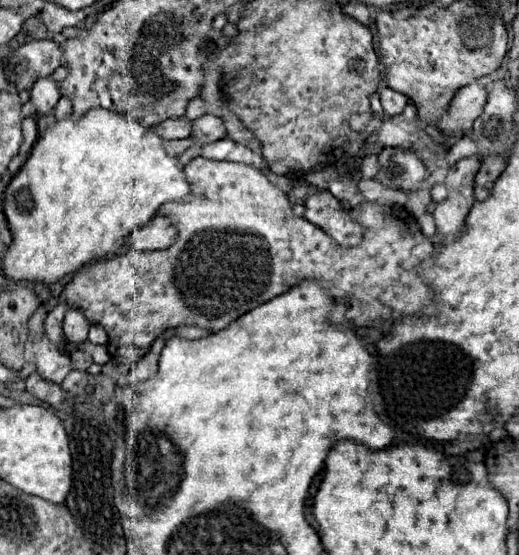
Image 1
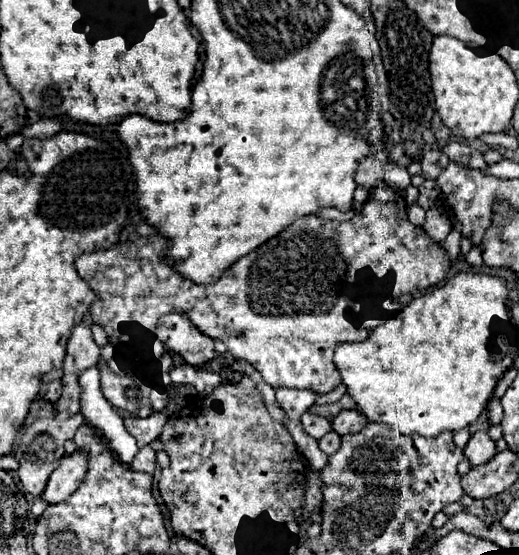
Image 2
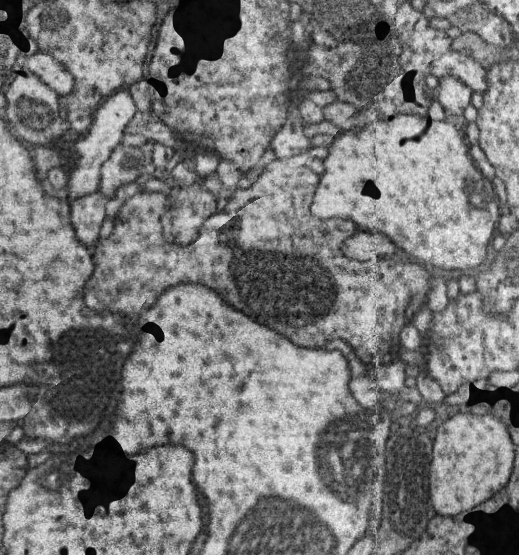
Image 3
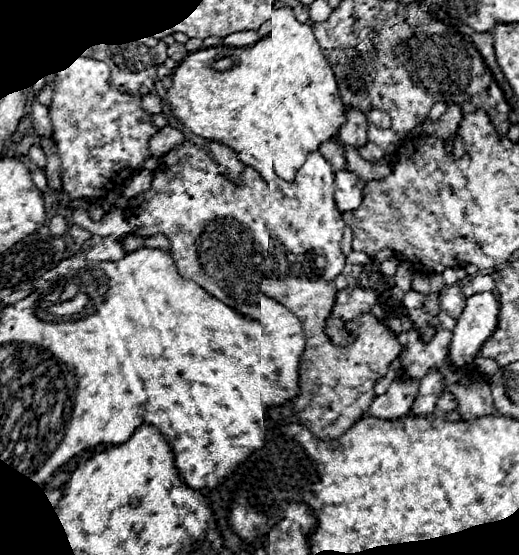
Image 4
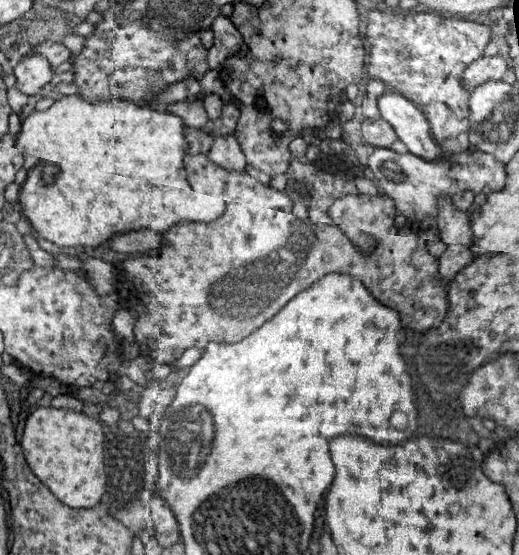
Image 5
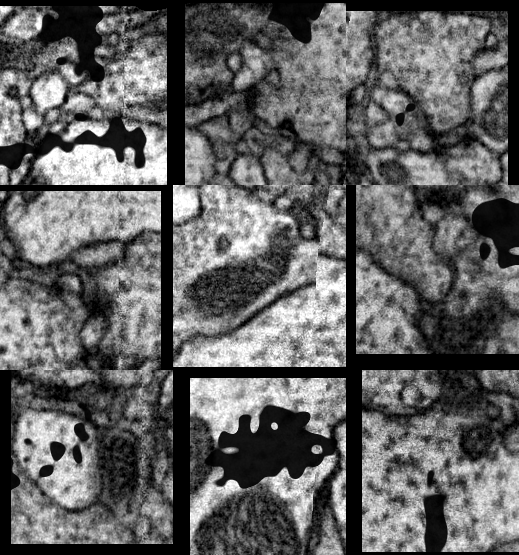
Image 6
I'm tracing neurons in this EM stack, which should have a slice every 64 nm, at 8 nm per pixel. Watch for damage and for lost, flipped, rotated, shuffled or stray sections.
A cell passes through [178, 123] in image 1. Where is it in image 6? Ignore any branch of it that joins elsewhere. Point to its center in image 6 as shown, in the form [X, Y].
[218, 129]

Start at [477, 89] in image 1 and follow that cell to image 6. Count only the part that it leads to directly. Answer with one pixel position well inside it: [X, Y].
[501, 57]

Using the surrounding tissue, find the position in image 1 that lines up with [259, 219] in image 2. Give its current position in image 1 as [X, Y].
[258, 332]

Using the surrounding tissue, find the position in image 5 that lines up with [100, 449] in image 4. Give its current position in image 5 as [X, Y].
[324, 496]

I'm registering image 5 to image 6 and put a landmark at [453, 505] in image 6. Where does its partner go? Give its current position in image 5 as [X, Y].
[439, 535]

